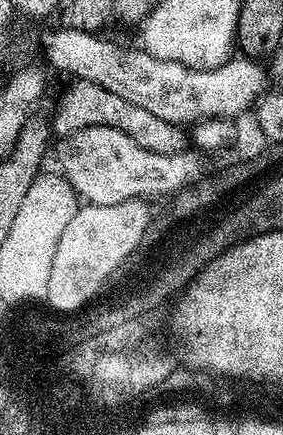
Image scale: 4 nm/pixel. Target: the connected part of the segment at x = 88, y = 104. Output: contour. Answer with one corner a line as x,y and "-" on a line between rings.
77,79
71,83
73,84
62,93
57,108
53,113
51,112
52,130
58,136
64,137
88,126
113,126
115,129
129,134
143,149
153,150
157,154
180,152
186,146
184,143
185,139
187,143
187,135
180,126
160,120
146,109
141,109
130,101
125,101
122,97
109,93
98,83
83,79

